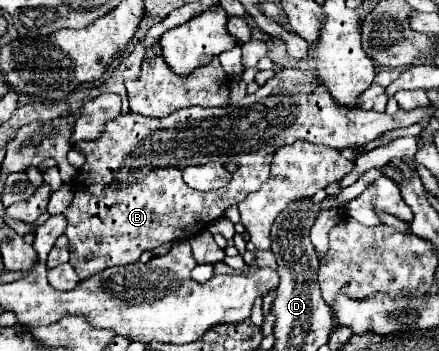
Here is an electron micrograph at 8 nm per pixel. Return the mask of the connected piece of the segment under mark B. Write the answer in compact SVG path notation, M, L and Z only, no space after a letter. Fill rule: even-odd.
M281 69L257 93L245 95L239 103L223 109L185 107L173 111L163 119L151 119L133 113L119 115L117 119L107 123L103 137L95 141L81 141L79 145L75 145L75 149L87 155L87 161L75 175L73 181L75 199L65 209L67 215L65 235L69 237L69 253L71 253L69 263L75 267L79 279L87 279L95 275L99 269L135 263L143 251L147 249L151 251L157 245L191 239L193 235L203 231L209 223L223 217L231 205L237 205L267 181L271 157L283 145L291 145L299 139L329 145L333 149L367 145L385 131L413 125L415 121L419 121L419 117L423 117L423 113L407 113L399 109L395 115L387 115L339 105L331 97L331 93L323 89L321 83L315 81L313 71L301 71L301 69ZM203 161L225 161L225 163L235 161L239 167L233 171L233 177L227 187L217 191L197 191L187 187L181 173L187 165Z

